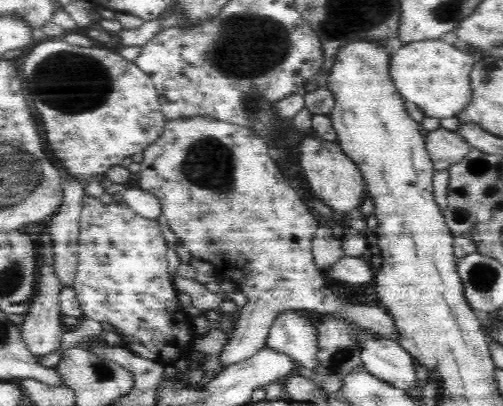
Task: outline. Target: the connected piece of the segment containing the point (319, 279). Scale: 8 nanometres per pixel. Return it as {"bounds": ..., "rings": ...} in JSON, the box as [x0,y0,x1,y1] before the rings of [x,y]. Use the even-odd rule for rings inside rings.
{"bounds":[139,115,398,369],"rings":[[[194,115],[192,118],[180,118],[174,121],[167,121],[164,126],[163,133],[154,141],[149,144],[143,152],[143,161],[141,162],[140,168],[140,183],[139,187],[145,189],[155,195],[160,204],[162,204],[162,210],[164,217],[168,220],[170,229],[174,231],[178,237],[178,241],[182,241],[182,246],[186,247],[191,251],[191,257],[193,262],[202,261],[208,262],[212,265],[215,279],[230,280],[232,283],[238,283],[240,290],[248,296],[248,303],[244,307],[239,307],[238,320],[236,321],[232,332],[230,333],[231,338],[227,341],[227,344],[222,348],[222,352],[218,355],[218,361],[220,363],[220,369],[228,367],[228,365],[234,365],[234,363],[245,361],[250,357],[253,357],[258,353],[259,349],[266,346],[266,340],[268,339],[269,329],[275,321],[275,317],[282,315],[286,311],[292,310],[314,310],[318,313],[325,313],[330,316],[342,316],[346,320],[354,323],[356,326],[368,329],[372,333],[383,337],[384,339],[391,339],[398,343],[396,327],[393,325],[392,316],[384,309],[374,305],[366,304],[352,304],[346,302],[344,297],[339,293],[333,291],[330,286],[330,282],[326,278],[324,271],[315,264],[315,258],[312,253],[312,240],[314,239],[315,233],[318,231],[321,219],[314,219],[314,215],[310,215],[308,209],[302,199],[296,195],[297,191],[286,182],[284,174],[278,168],[278,165],[272,160],[269,155],[270,149],[260,137],[256,136],[256,133],[250,132],[247,127],[236,125],[234,122],[228,122],[216,118],[203,117],[203,115]],[[218,217],[224,219],[230,219],[230,223],[206,223],[206,221],[216,221]]]}

